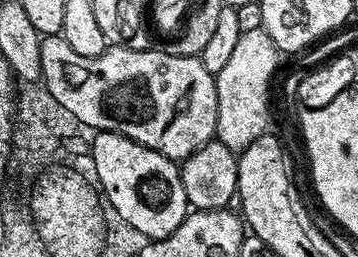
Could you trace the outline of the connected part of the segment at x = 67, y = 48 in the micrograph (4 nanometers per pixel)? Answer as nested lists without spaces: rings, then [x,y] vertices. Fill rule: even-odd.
[[[45,36],[42,37],[41,47],[39,48],[39,64],[41,65],[41,82],[47,92],[51,92],[51,95],[55,96],[55,99],[59,100],[63,107],[67,108],[75,116],[75,120],[82,127],[90,126],[90,131],[100,132],[106,130],[107,132],[122,134],[174,160],[189,158],[199,148],[203,148],[207,143],[214,141],[217,133],[217,79],[214,74],[207,72],[207,68],[203,68],[200,57],[184,58],[183,56],[175,56],[165,48],[161,48],[161,50],[156,50],[156,48],[132,50],[131,48],[119,48],[118,46],[109,46],[99,56],[79,56],[79,52],[74,52],[71,44],[67,44],[65,38]]]

